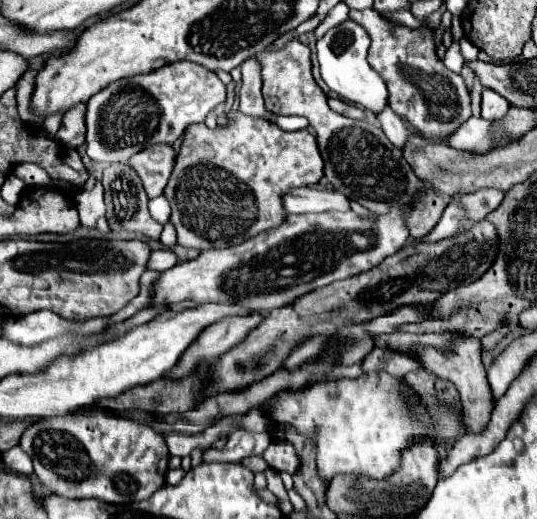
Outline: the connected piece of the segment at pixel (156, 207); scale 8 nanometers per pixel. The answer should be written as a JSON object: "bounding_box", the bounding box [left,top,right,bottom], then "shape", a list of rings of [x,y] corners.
{"bounding_box":[148,196,170,224],"shape":[[[164,196],[152,198],[150,204],[148,204],[148,208],[150,208],[150,214],[152,214],[160,224],[164,224],[164,222],[170,218],[170,206],[168,206],[168,200],[166,200]]]}

